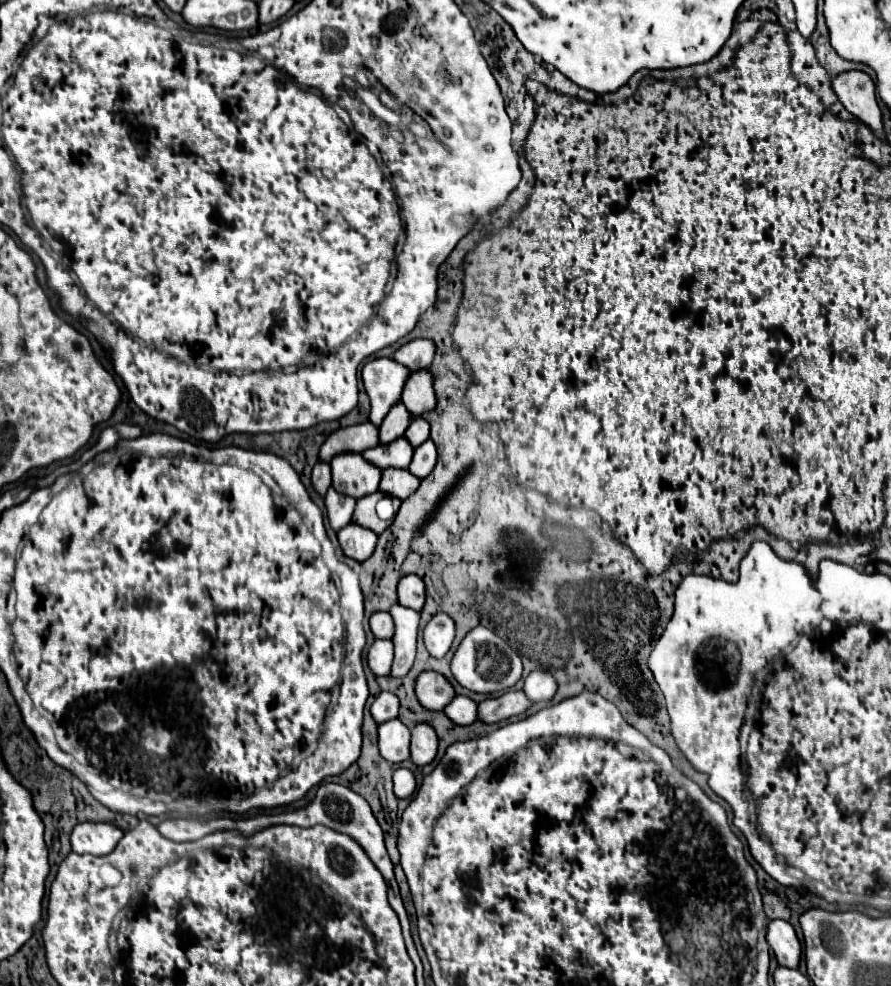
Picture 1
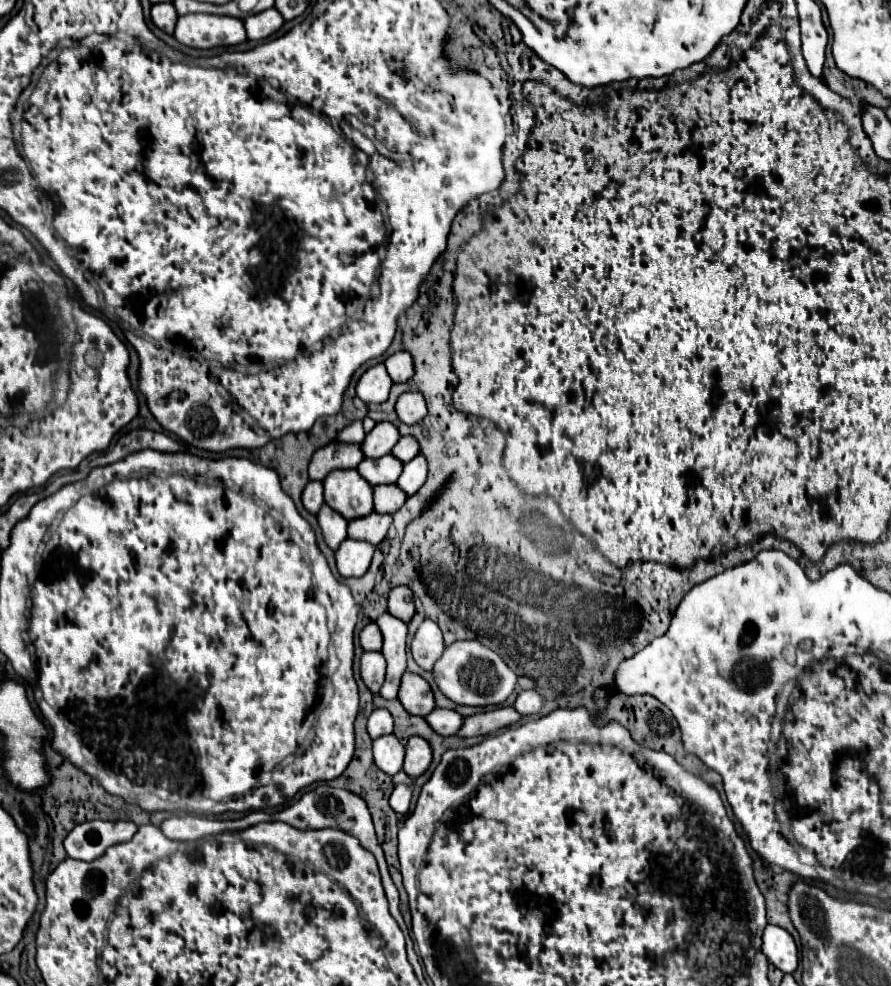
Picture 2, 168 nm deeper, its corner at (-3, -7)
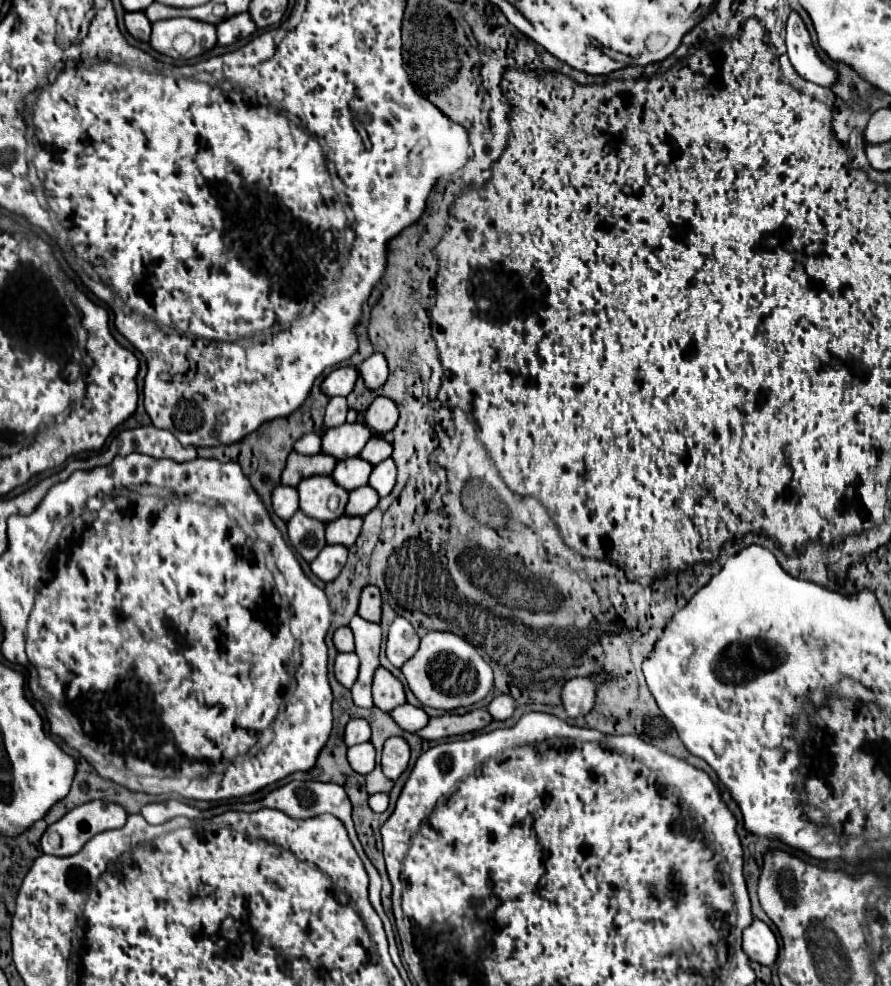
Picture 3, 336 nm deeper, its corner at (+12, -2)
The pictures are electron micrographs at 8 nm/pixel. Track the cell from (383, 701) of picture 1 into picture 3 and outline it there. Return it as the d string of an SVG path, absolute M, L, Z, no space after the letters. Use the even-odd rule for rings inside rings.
M351 719L345 727L345 743L347 747L353 747L357 743L365 743L371 737L371 727L365 723L365 719Z

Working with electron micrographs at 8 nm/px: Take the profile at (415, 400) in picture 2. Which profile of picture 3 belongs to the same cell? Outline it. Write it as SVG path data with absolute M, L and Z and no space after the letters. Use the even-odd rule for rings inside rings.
M377 397L365 411L365 425L371 429L373 435L383 435L391 431L397 423L397 407L393 401L385 397Z

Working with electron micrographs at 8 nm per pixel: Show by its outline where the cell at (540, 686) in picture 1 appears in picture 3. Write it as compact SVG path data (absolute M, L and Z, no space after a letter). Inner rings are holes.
M497 695L489 705L487 705L487 711L489 715L495 719L495 721L505 721L513 715L515 711L515 703L513 699L509 699L509 695Z

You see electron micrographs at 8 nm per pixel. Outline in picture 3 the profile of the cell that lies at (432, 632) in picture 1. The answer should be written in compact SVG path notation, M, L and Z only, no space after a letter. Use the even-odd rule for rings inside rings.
M395 617L389 627L389 633L387 633L387 649L385 649L387 659L395 667L401 667L407 659L411 659L411 655L417 651L417 647L419 647L419 637L417 637L413 625L407 619Z

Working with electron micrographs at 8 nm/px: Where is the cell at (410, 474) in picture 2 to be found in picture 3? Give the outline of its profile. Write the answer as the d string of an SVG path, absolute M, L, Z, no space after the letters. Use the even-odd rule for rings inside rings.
M385 459L385 461L381 461L381 463L377 463L377 465L373 467L367 485L373 487L379 497L385 497L385 495L389 495L389 491L393 489L395 477L397 477L397 469L395 469L393 459Z

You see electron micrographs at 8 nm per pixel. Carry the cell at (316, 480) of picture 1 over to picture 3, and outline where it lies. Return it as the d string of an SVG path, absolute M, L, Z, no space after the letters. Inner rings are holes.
M277 485L271 493L271 505L277 517L281 517L283 521L289 521L295 511L297 511L297 491L295 487L285 487L285 485Z

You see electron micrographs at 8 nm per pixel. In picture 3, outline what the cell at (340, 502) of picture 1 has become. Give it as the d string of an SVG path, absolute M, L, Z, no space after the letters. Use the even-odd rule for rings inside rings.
M301 511L287 521L287 535L291 547L309 563L325 547L325 525L317 523L317 519L301 515Z

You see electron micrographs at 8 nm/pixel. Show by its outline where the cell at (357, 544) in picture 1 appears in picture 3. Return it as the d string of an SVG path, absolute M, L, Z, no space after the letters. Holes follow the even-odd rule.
M327 545L317 555L317 559L311 563L311 571L321 581L333 581L341 573L341 567L345 565L345 559L347 559L347 549L345 547Z

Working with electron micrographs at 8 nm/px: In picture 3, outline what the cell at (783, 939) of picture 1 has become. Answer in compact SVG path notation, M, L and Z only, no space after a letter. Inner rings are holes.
M753 919L753 923L743 931L743 945L747 957L755 963L773 965L777 959L777 939L761 919Z

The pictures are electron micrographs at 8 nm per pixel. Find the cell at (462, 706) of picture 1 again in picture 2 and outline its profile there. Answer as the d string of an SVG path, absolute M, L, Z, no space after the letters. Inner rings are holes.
M436 708L426 716L426 722L434 728L434 732L442 734L442 736L452 736L458 734L458 730L464 724L464 716L458 714L456 710L442 710Z

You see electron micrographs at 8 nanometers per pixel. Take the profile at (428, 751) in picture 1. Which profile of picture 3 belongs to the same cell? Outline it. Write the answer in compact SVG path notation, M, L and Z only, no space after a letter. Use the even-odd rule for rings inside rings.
M389 737L381 753L381 769L387 779L397 781L399 775L407 769L409 763L409 745L403 737Z

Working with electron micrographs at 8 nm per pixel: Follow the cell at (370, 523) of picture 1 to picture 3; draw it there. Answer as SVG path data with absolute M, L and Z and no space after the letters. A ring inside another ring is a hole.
M343 515L341 519L335 519L333 523L325 525L325 539L327 545L343 545L351 547L361 531L361 517L347 517Z

